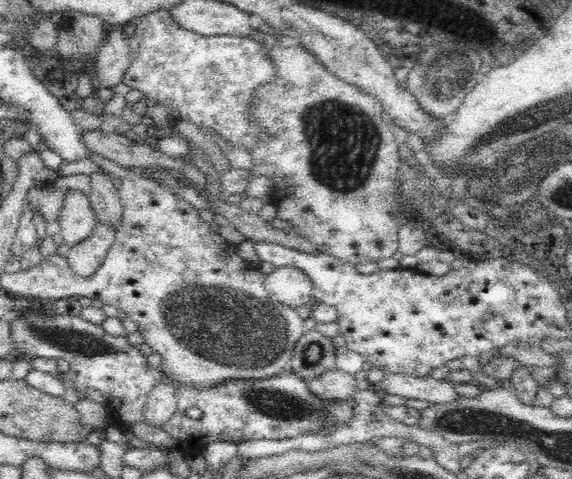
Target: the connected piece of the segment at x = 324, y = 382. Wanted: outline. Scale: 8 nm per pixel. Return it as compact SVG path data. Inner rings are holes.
M335 369L327 371L308 382L309 389L315 395L325 399L351 401L351 396L358 391L355 375Z

